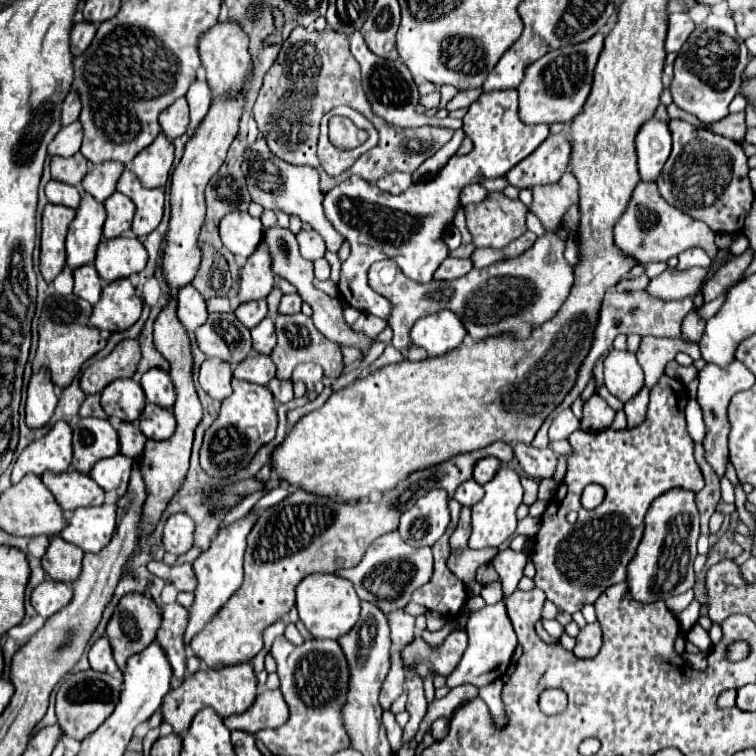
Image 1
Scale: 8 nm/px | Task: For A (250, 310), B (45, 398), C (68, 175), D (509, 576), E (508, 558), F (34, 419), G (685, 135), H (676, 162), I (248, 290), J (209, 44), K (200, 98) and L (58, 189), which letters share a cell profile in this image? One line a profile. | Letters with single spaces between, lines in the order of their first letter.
A
B F
C
D E
G H
I
J
K
L

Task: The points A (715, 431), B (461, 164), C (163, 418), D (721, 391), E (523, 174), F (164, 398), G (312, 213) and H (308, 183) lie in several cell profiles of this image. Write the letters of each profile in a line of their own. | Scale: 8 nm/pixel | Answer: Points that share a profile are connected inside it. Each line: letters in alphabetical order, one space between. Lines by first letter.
A D
B
C
E
F
G H

